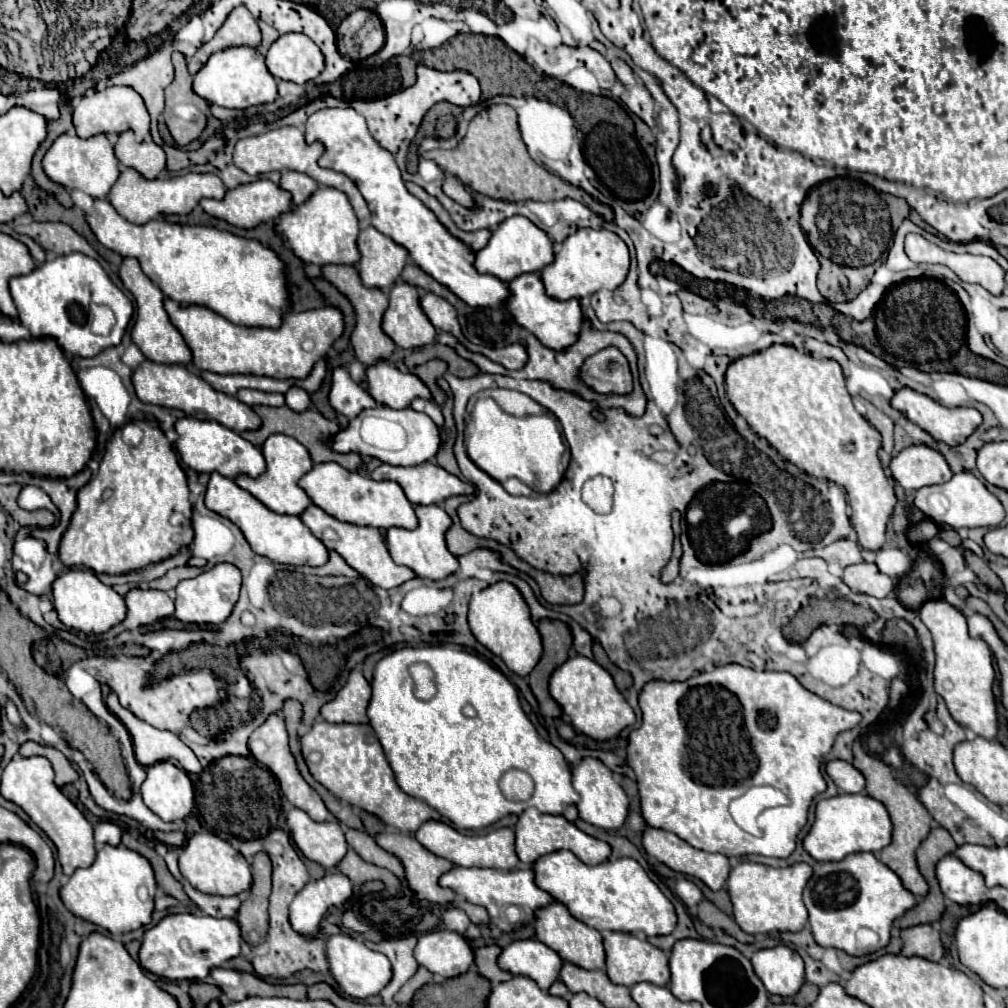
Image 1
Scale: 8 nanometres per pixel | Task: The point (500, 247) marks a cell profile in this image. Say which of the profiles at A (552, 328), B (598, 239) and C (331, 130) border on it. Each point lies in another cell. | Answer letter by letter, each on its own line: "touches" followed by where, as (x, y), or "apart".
A: touches (523, 273)
B: touches (549, 263)
C: touches (487, 273)

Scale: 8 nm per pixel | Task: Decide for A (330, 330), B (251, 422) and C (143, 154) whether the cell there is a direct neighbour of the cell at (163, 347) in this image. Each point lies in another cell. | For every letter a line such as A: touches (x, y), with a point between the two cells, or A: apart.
A: touches (178, 331)
B: touches (166, 363)
C: apart

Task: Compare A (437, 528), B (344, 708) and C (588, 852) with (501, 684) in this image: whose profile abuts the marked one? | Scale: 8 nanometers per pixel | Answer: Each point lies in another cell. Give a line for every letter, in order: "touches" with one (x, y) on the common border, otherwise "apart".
A: apart
B: touches (369, 701)
C: touches (540, 810)

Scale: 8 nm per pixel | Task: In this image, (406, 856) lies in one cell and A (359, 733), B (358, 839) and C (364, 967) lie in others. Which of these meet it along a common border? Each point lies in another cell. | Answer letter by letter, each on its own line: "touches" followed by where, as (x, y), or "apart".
A: touches (401, 832)
B: touches (391, 853)
C: apart

